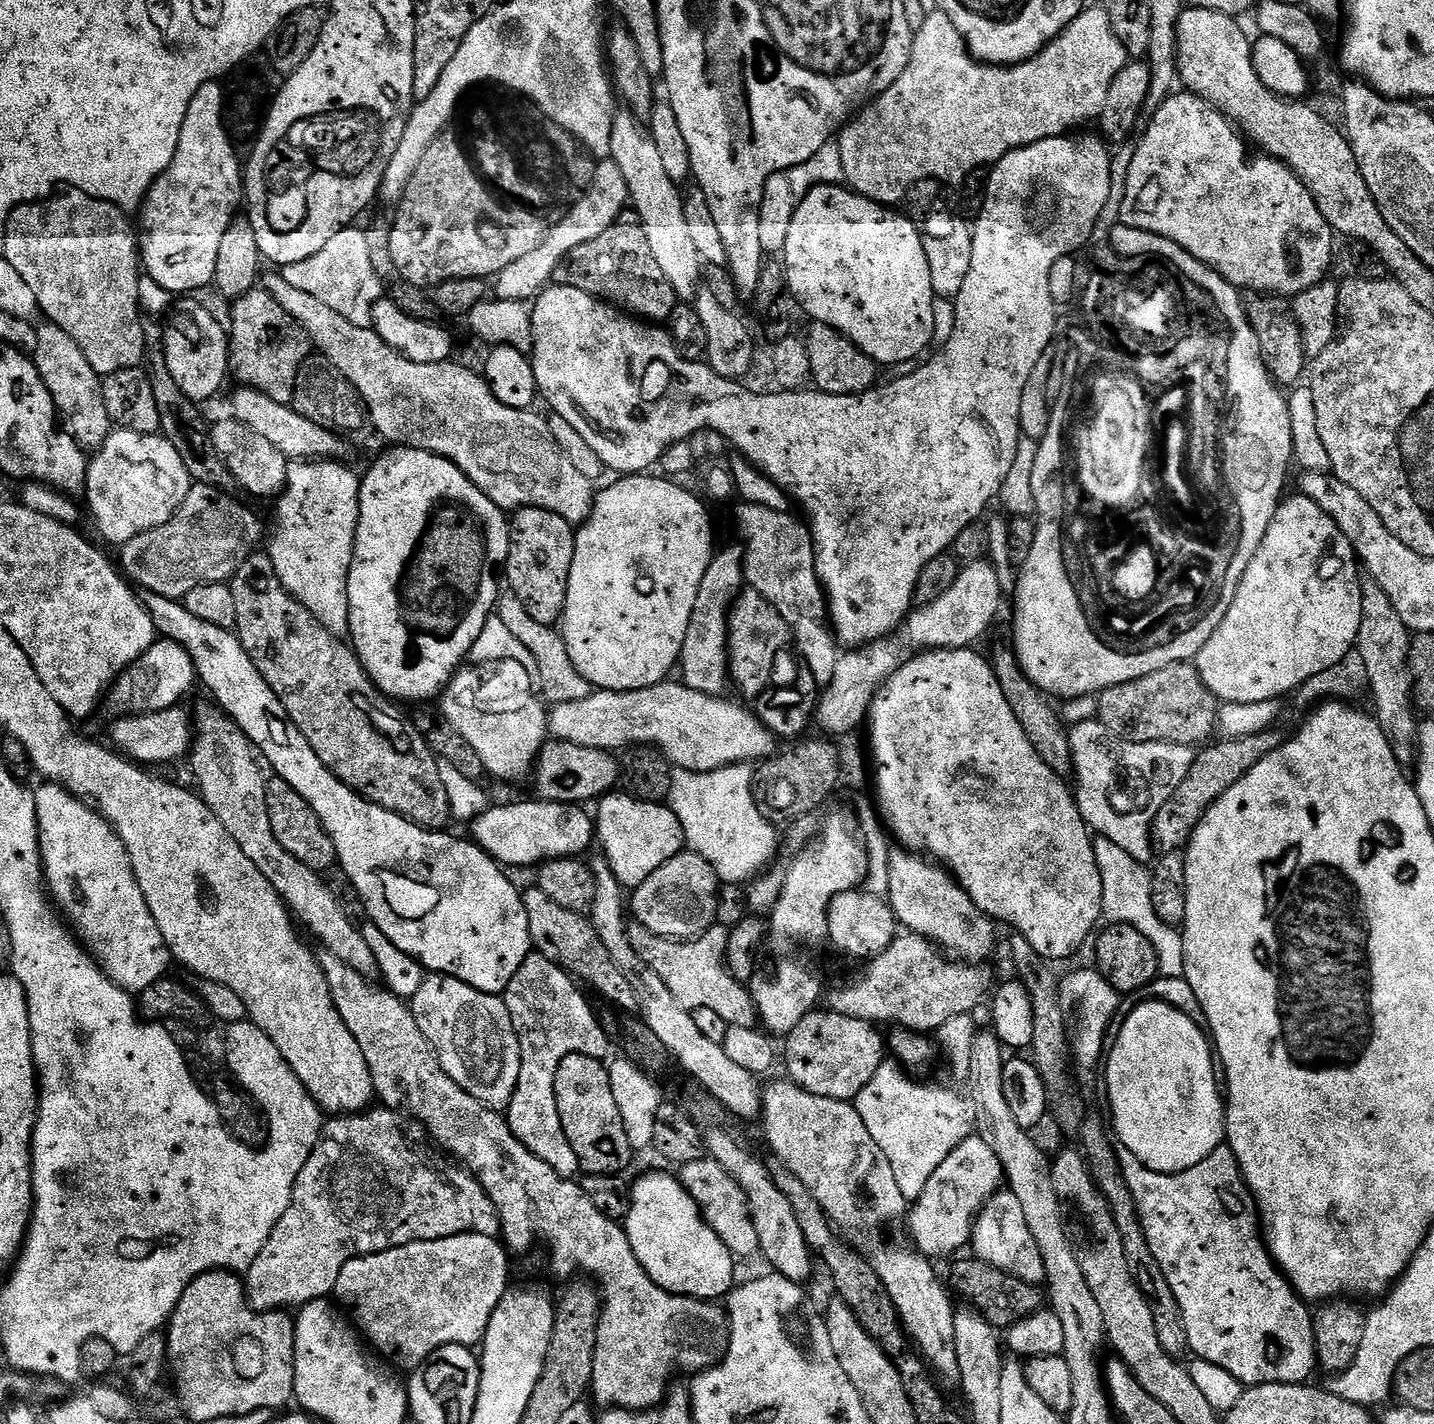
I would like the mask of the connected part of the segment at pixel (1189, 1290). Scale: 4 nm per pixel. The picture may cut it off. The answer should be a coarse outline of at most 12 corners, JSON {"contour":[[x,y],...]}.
{"contour":[[1117,1147],[1188,1347],[1241,1384],[1317,1371],[1234,1150]]}

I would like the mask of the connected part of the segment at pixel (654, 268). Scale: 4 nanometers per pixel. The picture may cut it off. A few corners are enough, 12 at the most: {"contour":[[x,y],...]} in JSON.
{"contour":[[624,211],[560,265],[582,290],[645,322],[671,321],[674,286]]}

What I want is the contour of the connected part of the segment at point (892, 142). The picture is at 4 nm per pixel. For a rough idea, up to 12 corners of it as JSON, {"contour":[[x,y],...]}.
{"contour":[[1107,7],[1037,56],[942,11],[844,125],[847,187],[896,206],[1099,121],[1129,62]]}

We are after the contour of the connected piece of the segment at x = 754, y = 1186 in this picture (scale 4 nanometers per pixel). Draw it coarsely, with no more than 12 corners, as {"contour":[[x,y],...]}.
{"contour":[[734,1129],[702,1132],[742,1186],[771,1269],[805,1283],[811,1245],[767,1163]]}

